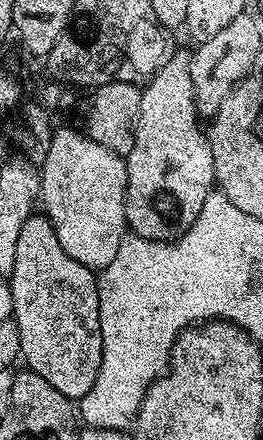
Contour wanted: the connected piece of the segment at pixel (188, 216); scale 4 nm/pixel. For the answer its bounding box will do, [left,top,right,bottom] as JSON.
[125,52,215,241]

